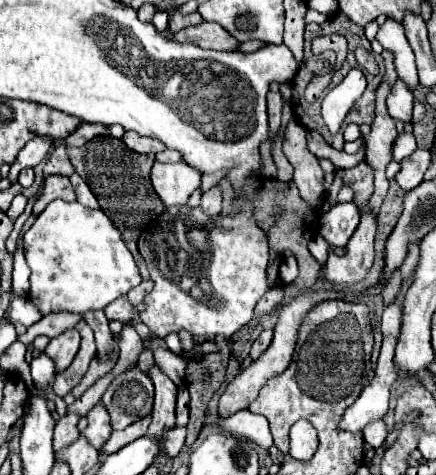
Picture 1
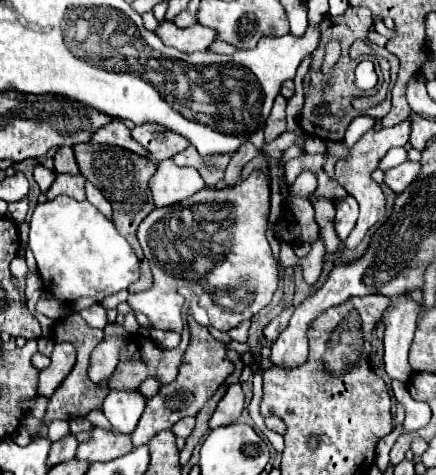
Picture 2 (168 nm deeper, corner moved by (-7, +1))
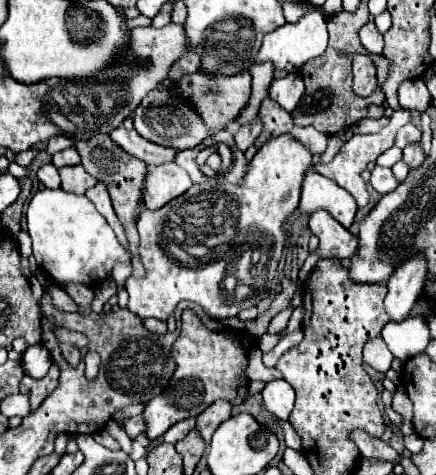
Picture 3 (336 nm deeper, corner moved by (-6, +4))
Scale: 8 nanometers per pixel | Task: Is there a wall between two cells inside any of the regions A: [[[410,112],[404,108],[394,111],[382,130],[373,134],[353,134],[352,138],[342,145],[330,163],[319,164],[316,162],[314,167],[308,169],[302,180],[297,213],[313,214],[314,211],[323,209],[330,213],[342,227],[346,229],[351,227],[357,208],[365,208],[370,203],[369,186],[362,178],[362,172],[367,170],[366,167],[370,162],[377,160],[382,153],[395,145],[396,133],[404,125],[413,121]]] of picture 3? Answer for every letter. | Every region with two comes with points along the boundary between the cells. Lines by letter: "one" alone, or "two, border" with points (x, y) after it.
A: two, border (314, 167), (319, 173), (334, 180), (344, 188), (355, 200), (357, 207)

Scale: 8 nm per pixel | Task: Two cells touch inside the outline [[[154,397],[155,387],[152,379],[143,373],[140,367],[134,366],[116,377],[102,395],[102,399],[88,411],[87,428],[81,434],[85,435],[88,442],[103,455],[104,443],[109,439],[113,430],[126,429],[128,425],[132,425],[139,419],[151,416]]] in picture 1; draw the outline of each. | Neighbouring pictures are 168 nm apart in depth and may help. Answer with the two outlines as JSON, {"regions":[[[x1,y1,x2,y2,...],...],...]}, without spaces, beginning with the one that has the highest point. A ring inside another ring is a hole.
{"regions":[[[138,366,114,379,102,395,112,430,126,429,139,419,151,416,155,387,149,375]],[[101,400,88,411,86,419,88,420,87,428,81,434,85,435,88,442,103,455,104,443,109,439,113,430,110,415]]]}

